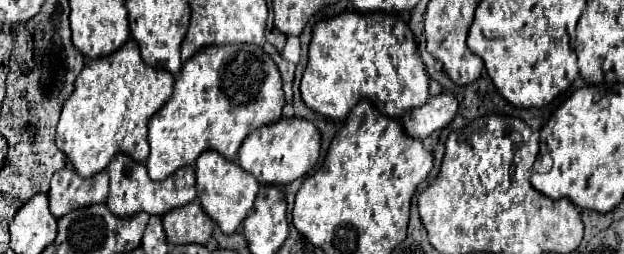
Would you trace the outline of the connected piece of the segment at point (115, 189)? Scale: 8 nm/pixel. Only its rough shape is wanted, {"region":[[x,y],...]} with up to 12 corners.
{"region":[[118,153],[106,205],[118,217],[164,215],[196,199],[192,167],[152,181]]}

